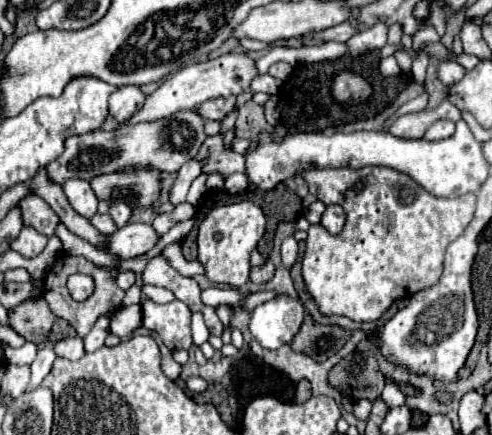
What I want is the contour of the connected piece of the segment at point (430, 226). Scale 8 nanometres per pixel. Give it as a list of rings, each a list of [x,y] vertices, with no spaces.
[[[363,167],[363,169],[309,169],[301,173],[309,191],[325,205],[337,203],[345,209],[347,221],[339,235],[307,237],[303,255],[303,279],[321,315],[343,315],[351,321],[377,321],[397,299],[411,297],[413,293],[435,285],[441,279],[445,249],[455,241],[475,213],[475,195],[461,197],[435,197],[427,193],[409,175],[389,167]]]

